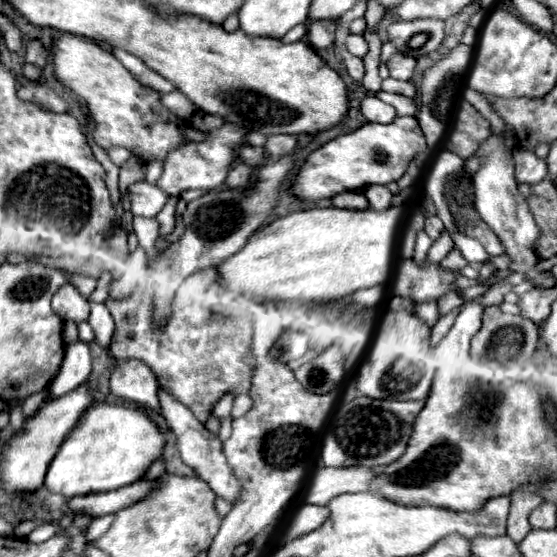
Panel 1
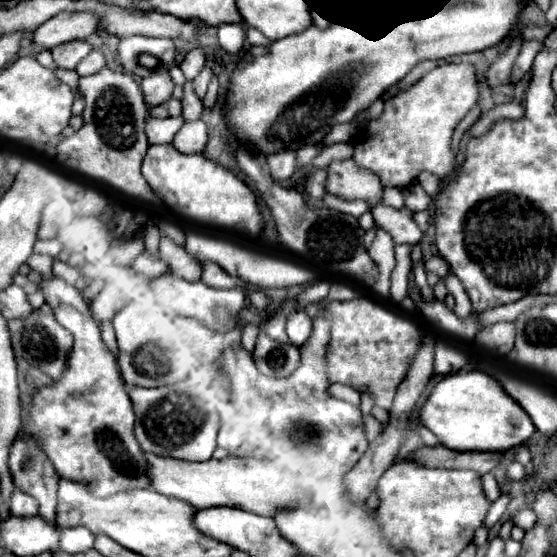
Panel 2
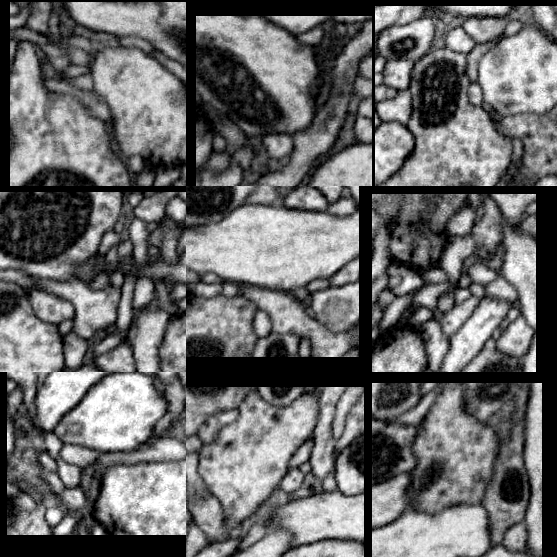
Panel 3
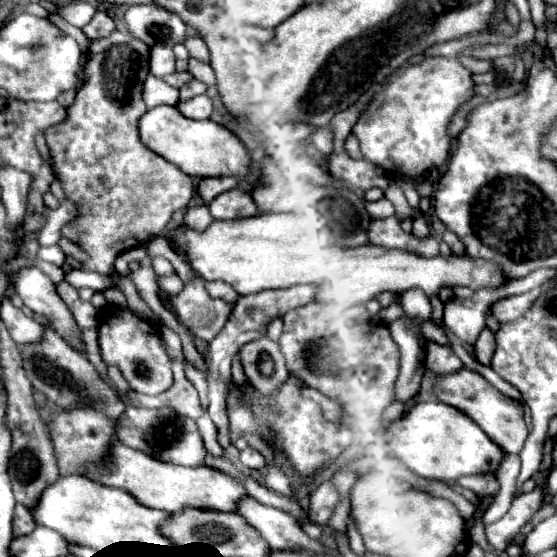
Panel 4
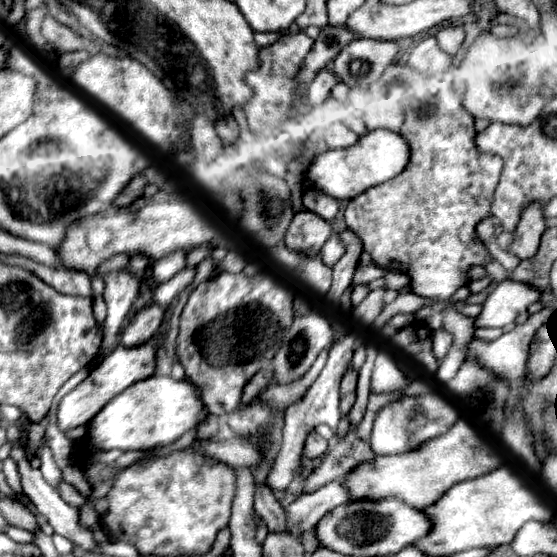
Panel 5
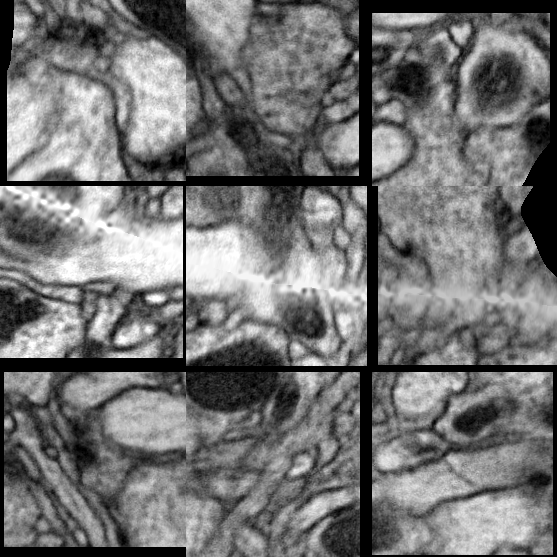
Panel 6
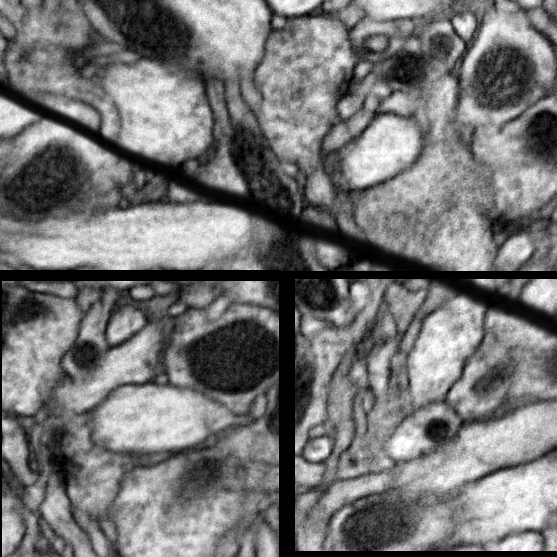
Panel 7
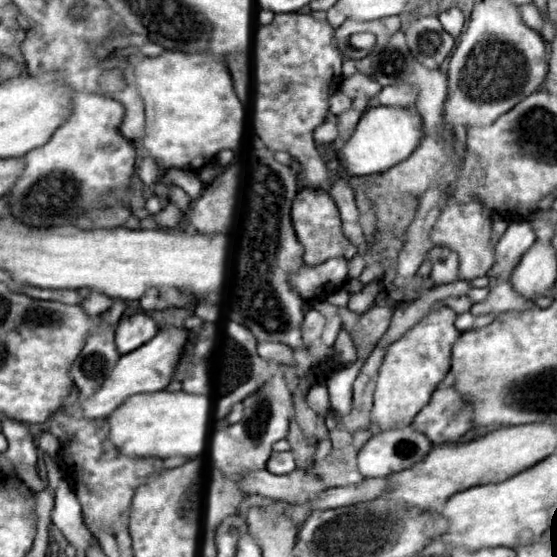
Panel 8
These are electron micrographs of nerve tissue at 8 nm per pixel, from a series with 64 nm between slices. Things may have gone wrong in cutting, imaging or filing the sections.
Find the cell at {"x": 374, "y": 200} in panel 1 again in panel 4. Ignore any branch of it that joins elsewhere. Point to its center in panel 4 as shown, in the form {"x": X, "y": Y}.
{"x": 208, "y": 188}

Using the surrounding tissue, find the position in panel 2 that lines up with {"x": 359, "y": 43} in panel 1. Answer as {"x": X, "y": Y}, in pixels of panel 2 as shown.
{"x": 196, "y": 51}

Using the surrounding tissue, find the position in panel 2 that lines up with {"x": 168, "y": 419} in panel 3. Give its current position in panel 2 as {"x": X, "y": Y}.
{"x": 410, "y": 426}

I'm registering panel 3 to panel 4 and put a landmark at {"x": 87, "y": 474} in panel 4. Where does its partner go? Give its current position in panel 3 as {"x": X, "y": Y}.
{"x": 450, "y": 495}

